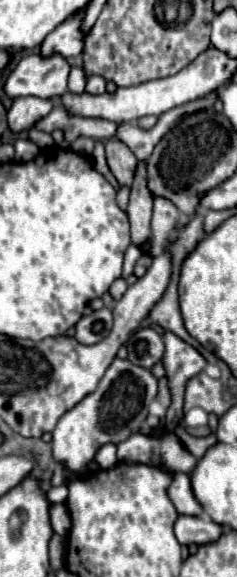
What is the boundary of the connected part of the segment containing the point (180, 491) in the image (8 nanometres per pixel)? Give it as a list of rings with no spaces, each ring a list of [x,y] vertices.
[[[178,472],[174,476],[174,482],[168,488],[170,500],[174,502],[178,514],[186,514],[186,516],[202,516],[202,506],[198,504],[198,500],[194,498],[194,492],[190,490],[190,476]]]

